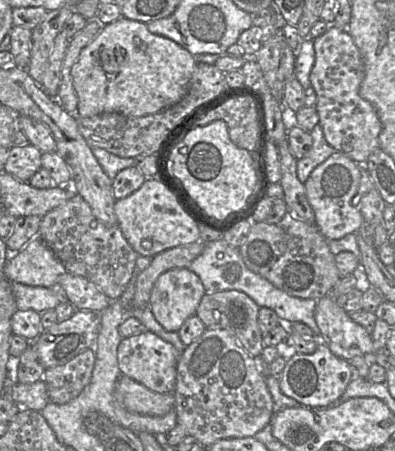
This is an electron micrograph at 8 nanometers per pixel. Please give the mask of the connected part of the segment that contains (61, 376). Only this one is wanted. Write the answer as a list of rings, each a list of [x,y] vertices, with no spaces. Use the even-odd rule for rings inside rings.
[[[89,348],[65,364],[44,370],[49,402],[66,404],[76,398],[89,384],[95,364],[94,348]]]

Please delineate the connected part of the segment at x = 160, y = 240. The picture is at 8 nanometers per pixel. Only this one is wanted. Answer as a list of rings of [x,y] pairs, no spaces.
[[[158,176],[147,178],[131,195],[116,200],[114,210],[117,226],[139,255],[154,257],[165,250],[200,240],[199,225]]]

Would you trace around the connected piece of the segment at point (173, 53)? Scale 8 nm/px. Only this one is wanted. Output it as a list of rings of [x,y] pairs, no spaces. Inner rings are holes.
[[[120,17],[103,25],[72,67],[78,117],[118,112],[142,117],[163,111],[183,99],[190,88],[196,59],[173,40],[151,33],[144,22]]]

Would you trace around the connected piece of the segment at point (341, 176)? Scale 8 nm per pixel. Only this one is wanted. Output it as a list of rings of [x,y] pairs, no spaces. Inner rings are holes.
[[[334,152],[318,165],[304,183],[307,200],[315,214],[315,225],[327,240],[337,240],[358,233],[364,226],[359,209],[361,166],[349,157]]]

